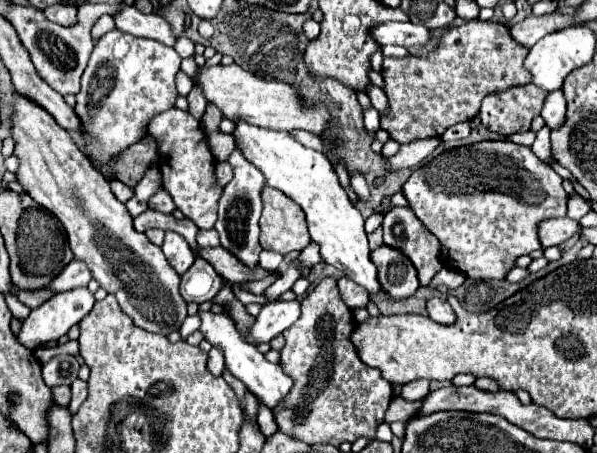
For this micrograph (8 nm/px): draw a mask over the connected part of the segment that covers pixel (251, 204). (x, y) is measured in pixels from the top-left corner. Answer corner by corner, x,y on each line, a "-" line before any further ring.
236,147
228,159
228,163
234,169
232,181
224,187
222,197
218,201
218,221
216,221
216,231
220,233
220,243
224,249
228,249
232,255
236,255
242,263
248,267
254,267
258,263
258,253
262,251
258,243
258,219
262,213
262,189
266,187
266,177
262,175
256,165
252,165
244,153

